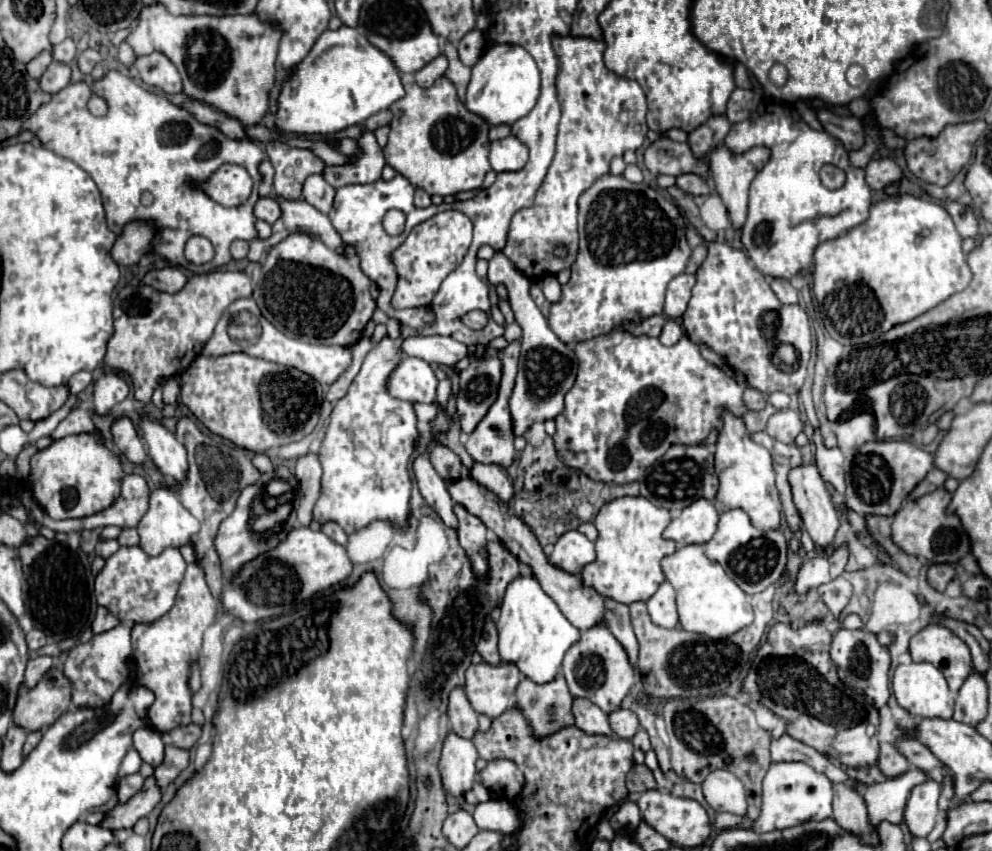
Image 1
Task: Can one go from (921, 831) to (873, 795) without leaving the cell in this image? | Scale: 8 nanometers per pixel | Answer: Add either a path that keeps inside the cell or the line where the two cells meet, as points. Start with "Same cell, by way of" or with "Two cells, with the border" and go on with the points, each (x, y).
Two cells, with the border (904, 821), (905, 808), (913, 790), (917, 786), (934, 779)

